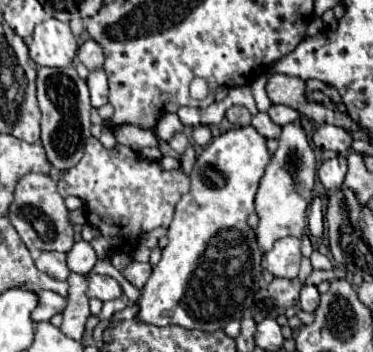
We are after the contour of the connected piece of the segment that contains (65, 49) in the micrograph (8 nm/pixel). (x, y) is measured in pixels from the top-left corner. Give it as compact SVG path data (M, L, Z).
M50 18L34 28L30 58L38 66L56 66L56 68L70 66L76 56L76 50L78 44L74 34L70 32L68 22Z

